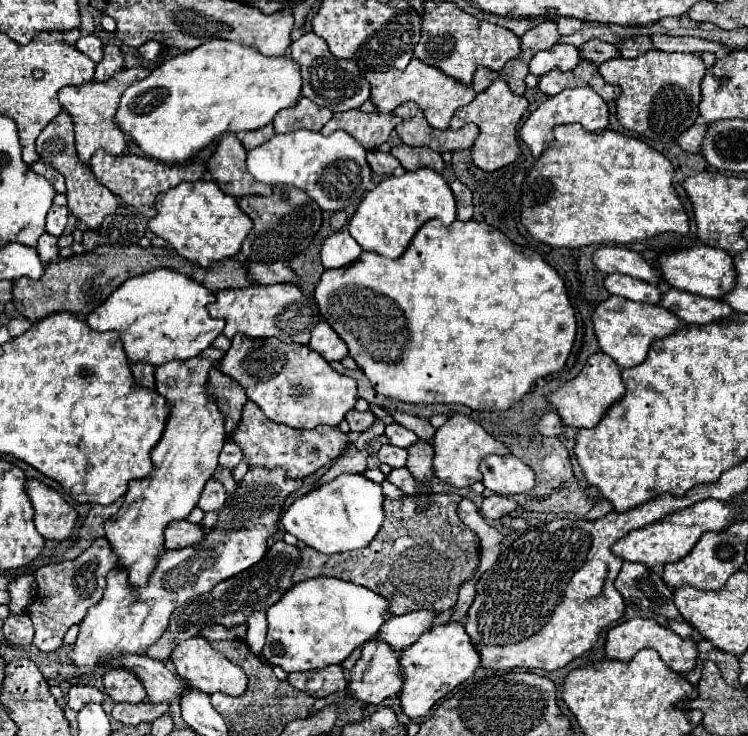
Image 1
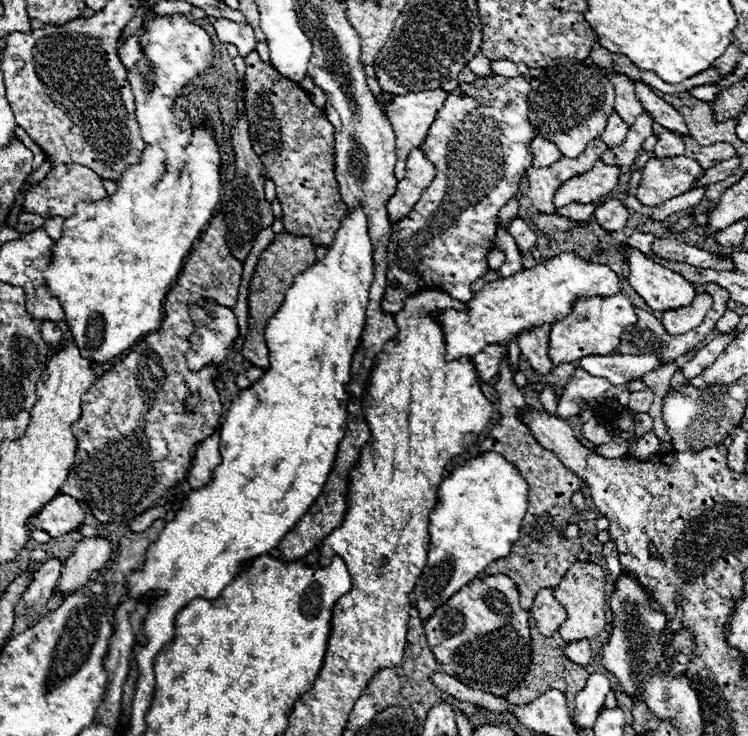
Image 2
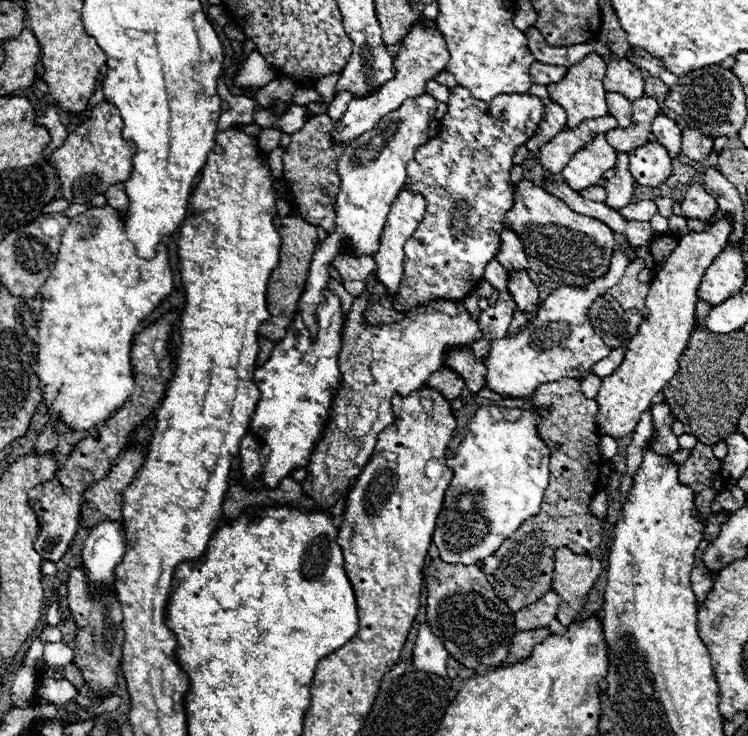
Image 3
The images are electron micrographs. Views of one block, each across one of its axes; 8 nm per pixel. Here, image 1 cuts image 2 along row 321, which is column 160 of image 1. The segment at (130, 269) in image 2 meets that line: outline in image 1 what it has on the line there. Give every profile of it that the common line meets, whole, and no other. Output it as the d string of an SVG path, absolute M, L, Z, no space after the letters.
M212 38L196 50L172 56L162 66L152 70L148 78L138 80L126 88L114 114L114 124L126 136L130 136L146 156L164 164L184 164L192 160L200 150L208 148L220 134L248 132L272 122L278 110L296 104L300 86L300 68L294 60L268 58L256 52L256 48Z

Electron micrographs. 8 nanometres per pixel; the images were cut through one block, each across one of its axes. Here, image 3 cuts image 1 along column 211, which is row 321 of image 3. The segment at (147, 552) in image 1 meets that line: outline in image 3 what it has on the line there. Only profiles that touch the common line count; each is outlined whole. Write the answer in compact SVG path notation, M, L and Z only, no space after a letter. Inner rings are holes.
M368 280L366 292L354 298L348 312L344 346L338 362L342 388L352 390L338 390L324 438L318 442L310 464L306 466L308 476L302 482L302 488L304 494L314 500L314 512L328 512L352 488L376 448L376 436L394 424L392 396L410 396L420 390L432 372L444 368L444 358L450 348L470 348L476 340L484 338L478 320L470 316L460 300L430 300L412 307L400 322L370 324L364 318L364 312L368 308L368 296L376 284L378 280ZM350 320L362 326L350 326Z

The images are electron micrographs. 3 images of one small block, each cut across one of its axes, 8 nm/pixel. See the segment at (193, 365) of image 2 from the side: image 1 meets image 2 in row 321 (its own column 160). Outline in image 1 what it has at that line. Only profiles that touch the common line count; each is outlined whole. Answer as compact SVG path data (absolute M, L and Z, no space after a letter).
M214 180L182 182L168 188L156 196L156 210L158 214L150 218L150 230L170 242L180 256L204 268L236 256L252 228L252 220L240 210L238 200L224 194Z

